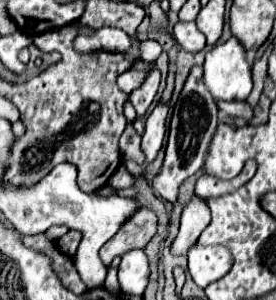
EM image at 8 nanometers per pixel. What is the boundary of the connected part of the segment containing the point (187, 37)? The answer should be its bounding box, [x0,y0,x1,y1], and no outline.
[173,21,205,51]

